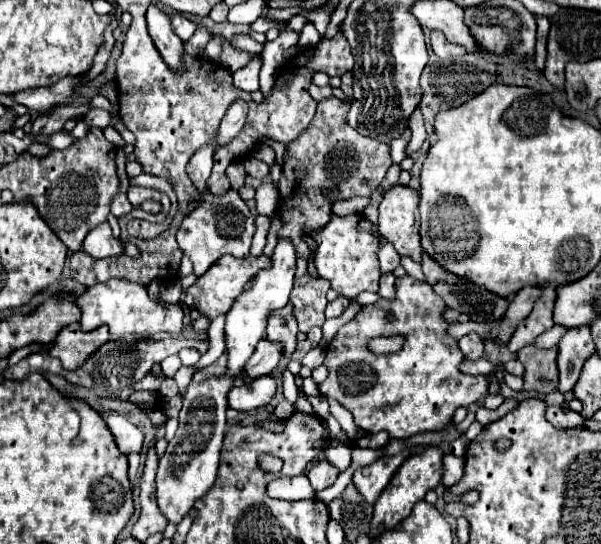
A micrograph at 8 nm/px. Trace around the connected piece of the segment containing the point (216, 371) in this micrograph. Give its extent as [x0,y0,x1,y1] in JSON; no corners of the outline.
[192,351,228,383]

